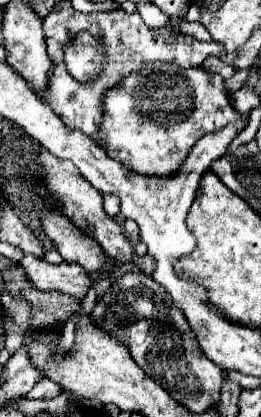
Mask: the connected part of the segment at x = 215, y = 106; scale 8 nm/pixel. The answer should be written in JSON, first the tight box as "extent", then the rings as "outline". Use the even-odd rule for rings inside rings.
{"extent":[98,61,240,177],"outline":[[[160,61],[146,63],[140,71],[124,77],[102,99],[102,125],[98,135],[108,157],[140,175],[168,177],[176,173],[200,137],[240,119],[222,83],[224,79],[220,75],[204,71],[204,67],[182,69]],[[172,113],[180,113],[180,119],[184,115],[186,121],[168,117]]]}

